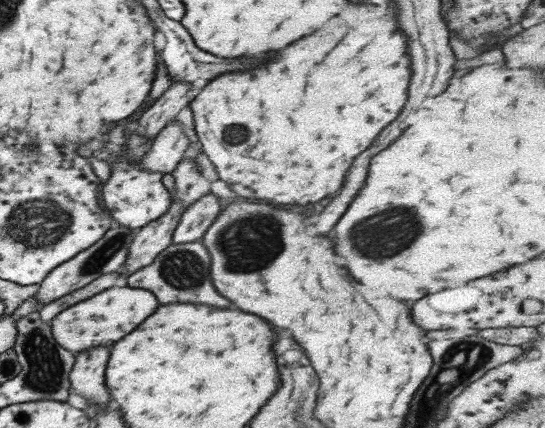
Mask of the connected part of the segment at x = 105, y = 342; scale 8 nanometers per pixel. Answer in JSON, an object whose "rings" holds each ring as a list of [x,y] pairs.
{"rings":[[[116,284],[103,290],[87,300],[78,302],[70,309],[60,312],[49,325],[55,341],[63,349],[75,355],[83,350],[97,346],[110,347],[122,336],[130,334],[138,324],[142,324],[154,310],[158,308],[158,300],[146,289],[139,289],[126,284]]]}

